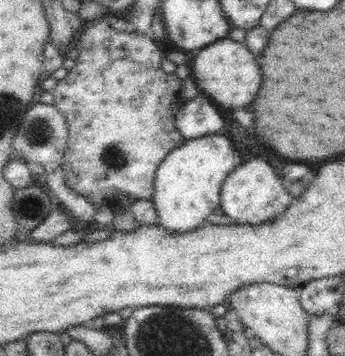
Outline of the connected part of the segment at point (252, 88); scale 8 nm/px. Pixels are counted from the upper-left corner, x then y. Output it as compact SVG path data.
M228 37L207 45L195 52L191 57L189 73L199 91L205 96L213 98L225 109L241 109L251 103L251 99L259 91L261 83L261 67L257 65L255 55L247 51L245 44L233 41Z

